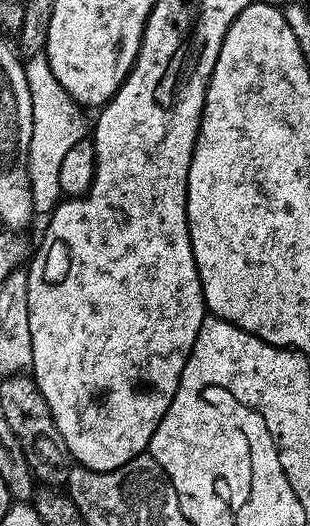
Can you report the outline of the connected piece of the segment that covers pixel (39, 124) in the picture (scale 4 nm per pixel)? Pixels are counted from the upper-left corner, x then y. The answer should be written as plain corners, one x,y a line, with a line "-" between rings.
46,55
30,57
23,69
33,102
33,138
27,159
27,172
31,176
31,193
36,213
50,214
55,211
55,206
61,199
58,186
61,162
74,144
88,135
89,128
83,117
84,109
67,93
65,86
57,82

